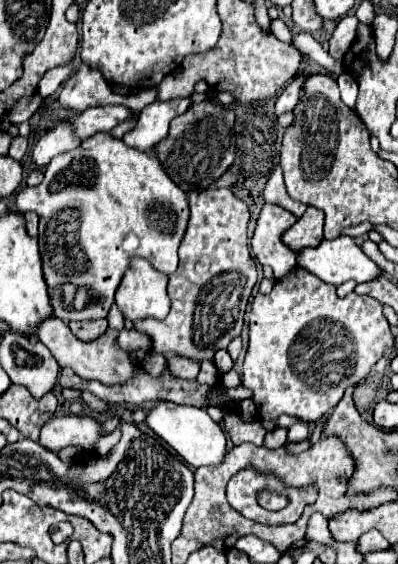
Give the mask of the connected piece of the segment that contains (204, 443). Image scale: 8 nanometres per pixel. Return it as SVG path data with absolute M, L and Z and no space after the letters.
M164 401L150 409L146 423L194 467L220 465L226 457L226 435L222 427L206 413L206 409Z

